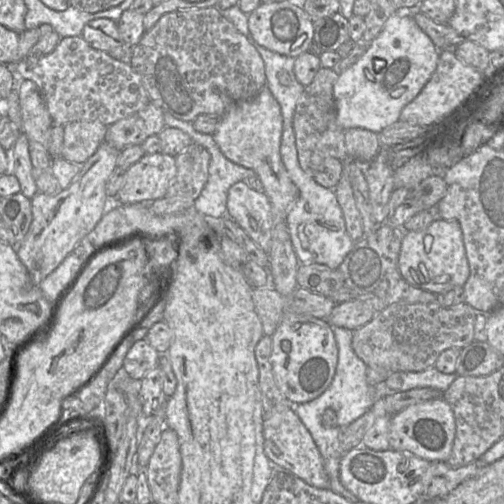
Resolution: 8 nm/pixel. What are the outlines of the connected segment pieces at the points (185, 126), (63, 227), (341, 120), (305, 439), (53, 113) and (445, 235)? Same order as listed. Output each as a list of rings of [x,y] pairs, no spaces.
[[[164,112],[164,121],[166,127],[181,129],[192,138],[193,142],[203,146],[210,153],[211,160],[209,164],[208,180],[199,197],[194,201],[192,209],[194,212],[197,212],[204,217],[223,218],[227,212],[227,197],[229,188],[233,184],[257,174],[252,169],[242,167],[228,160],[221,152],[219,146],[213,138],[213,135],[198,132],[193,127],[192,122],[182,121],[167,112]]]
[[[103,141],[98,150],[83,165],[70,186],[56,195],[37,192],[31,199],[32,222],[16,252],[32,282],[39,284],[51,274],[74,248],[96,227],[111,200],[106,194],[107,182],[117,168],[117,149]]]
[[[397,12],[391,15],[367,51],[356,63],[338,75],[333,87],[337,124],[344,130],[363,128],[379,134],[399,121],[402,109],[420,93],[435,71],[439,53],[430,37],[421,30],[411,14]]]
[[[290,404],[284,411],[263,420],[264,452],[275,468],[283,469],[319,489],[329,488],[323,458],[311,434]]]
[[[82,36],[62,38],[50,54],[24,73],[37,85],[54,126],[65,126],[71,122],[99,122],[109,127],[151,102],[139,75],[130,64],[93,49]]]
[[[436,217],[424,230],[405,231],[398,268],[409,284],[434,294],[441,294],[453,287],[463,287],[469,277],[470,268],[460,224]]]

